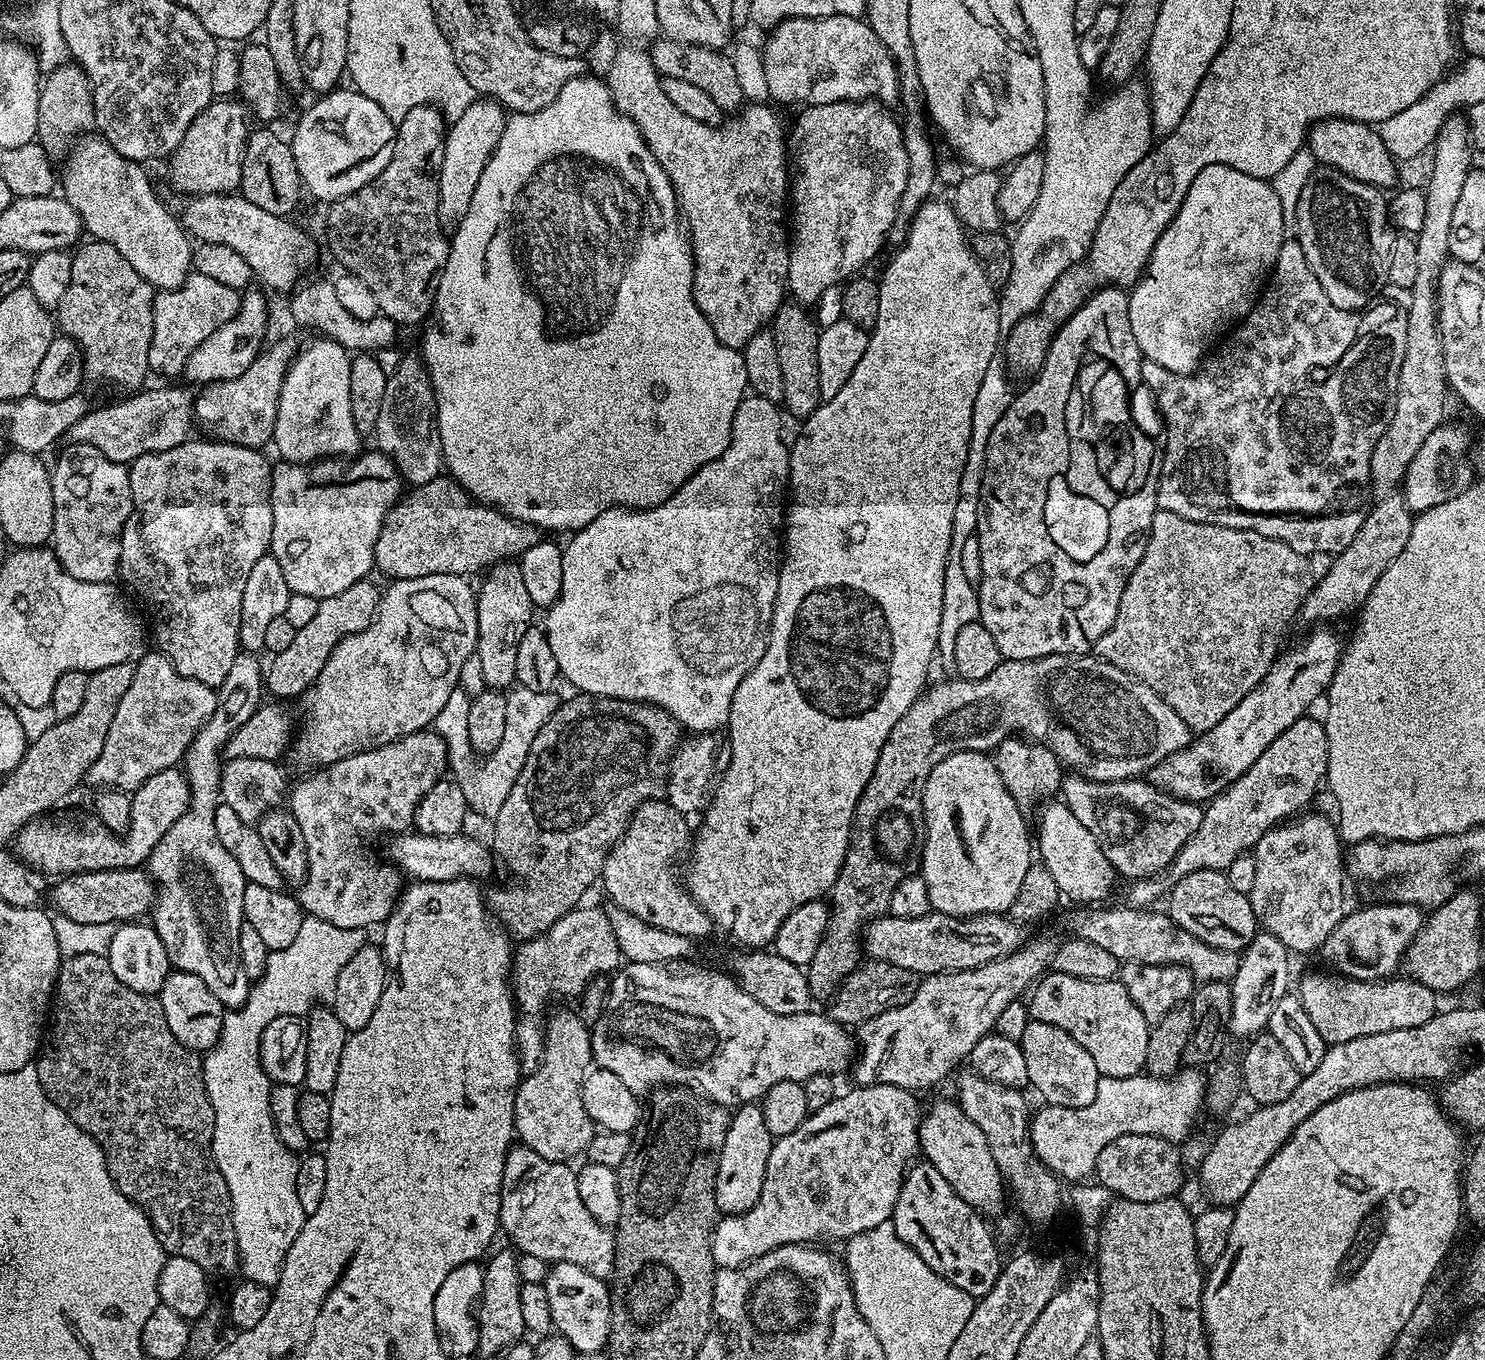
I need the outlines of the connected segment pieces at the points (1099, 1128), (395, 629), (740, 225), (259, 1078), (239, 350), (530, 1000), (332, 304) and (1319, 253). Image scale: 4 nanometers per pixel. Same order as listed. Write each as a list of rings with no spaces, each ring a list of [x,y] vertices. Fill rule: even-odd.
[[[1181,1067],[1175,1076],[1161,1078],[1141,1074],[1130,1078],[1110,1078],[1101,1076],[1098,1092],[1090,1106],[1081,1108],[1063,1108],[1049,1104],[1042,1107],[1040,1113],[1030,1120],[1032,1130],[1032,1151],[1052,1173],[1064,1182],[1080,1182],[1091,1177],[1096,1170],[1098,1154],[1102,1146],[1110,1146],[1114,1138],[1122,1138],[1126,1134],[1146,1134],[1161,1136],[1164,1140],[1183,1142],[1193,1135],[1192,1127],[1196,1124],[1200,1112],[1204,1108],[1204,1090],[1206,1076],[1200,1068]]]
[[[430,574],[424,578],[402,579],[395,581],[391,585],[389,592],[385,591],[380,598],[380,609],[376,612],[376,617],[372,620],[372,625],[365,632],[350,634],[334,646],[330,658],[322,668],[322,674],[307,689],[302,697],[302,703],[306,710],[306,726],[299,729],[294,743],[291,745],[290,754],[300,764],[305,764],[308,770],[315,766],[327,766],[344,757],[353,756],[354,753],[365,752],[367,749],[378,748],[390,741],[397,740],[399,737],[406,737],[412,733],[425,731],[434,721],[435,717],[444,708],[448,697],[459,687],[462,672],[468,662],[471,661],[476,650],[478,638],[478,614],[476,613],[477,593],[474,588],[468,585],[469,581],[462,576],[454,574]]]
[[[624,44],[617,50],[616,57],[613,58],[612,65],[608,68],[606,83],[610,91],[612,91],[612,100],[616,104],[617,110],[621,114],[629,116],[640,127],[640,132],[648,144],[648,149],[654,154],[654,158],[662,166],[662,170],[666,170],[666,174],[674,186],[676,203],[680,206],[680,215],[683,223],[686,225],[686,231],[692,245],[692,267],[694,268],[692,293],[694,294],[694,302],[698,302],[698,310],[702,310],[706,322],[710,322],[710,327],[713,328],[714,334],[718,334],[718,338],[722,343],[731,348],[742,350],[746,346],[746,342],[750,342],[750,338],[757,336],[765,325],[773,319],[781,304],[786,300],[788,249],[790,247],[790,232],[786,227],[785,212],[786,201],[790,196],[786,124],[780,121],[780,116],[774,109],[767,108],[764,104],[750,105],[751,103],[749,103],[747,106],[741,107],[731,117],[733,120],[725,119],[717,125],[703,124],[698,118],[690,118],[690,114],[682,114],[682,110],[678,110],[678,106],[674,106],[674,102],[670,102],[670,98],[664,89],[663,79],[660,73],[656,71],[656,67],[652,65],[651,55],[645,49],[643,52],[636,44]]]
[[[305,915],[301,928],[294,938],[294,942],[290,942],[290,946],[286,946],[286,950],[278,950],[277,952],[269,952],[267,955],[267,963],[264,966],[264,973],[260,980],[255,981],[249,987],[248,997],[246,1002],[240,1008],[233,1008],[225,1011],[224,1025],[220,1031],[220,1040],[211,1050],[203,1057],[202,1063],[204,1066],[204,1085],[208,1091],[210,1102],[214,1106],[214,1134],[212,1135],[212,1159],[216,1162],[216,1169],[222,1174],[222,1178],[226,1178],[226,1186],[230,1190],[230,1198],[232,1199],[232,1221],[234,1222],[234,1230],[236,1231],[236,1241],[242,1253],[242,1268],[245,1273],[250,1274],[250,1279],[256,1284],[261,1284],[263,1288],[275,1289],[276,1283],[280,1280],[282,1274],[282,1266],[286,1254],[290,1250],[290,1246],[294,1242],[294,1238],[298,1238],[298,1230],[302,1230],[305,1222],[304,1211],[298,1202],[298,1186],[296,1179],[298,1178],[298,1163],[297,1153],[294,1153],[280,1141],[280,1133],[277,1132],[275,1123],[272,1119],[272,1103],[270,1102],[270,1094],[272,1093],[273,1085],[268,1079],[268,1075],[264,1072],[264,1067],[260,1064],[260,1039],[262,1038],[262,1030],[266,1030],[266,1026],[270,1026],[270,1022],[274,1022],[274,1018],[279,1016],[295,1016],[304,1018],[311,1013],[314,1005],[317,1002],[324,1002],[331,997],[336,990],[338,982],[338,970],[342,970],[342,966],[346,966],[346,962],[350,962],[350,958],[354,958],[354,954],[359,948],[365,947],[366,940],[365,929],[362,928],[343,928],[342,926],[334,926],[334,922],[326,922],[318,919],[317,916]]]
[[[247,289],[241,295],[238,314],[210,334],[201,346],[196,346],[194,353],[187,358],[182,376],[189,385],[203,386],[213,384],[214,381],[240,377],[249,369],[250,362],[259,355],[268,322],[268,302],[264,292],[262,294],[254,289]]]
[[[584,907],[571,908],[565,916],[558,918],[558,922],[554,922],[554,926],[550,926],[550,930],[546,930],[542,936],[536,936],[532,940],[525,940],[515,945],[510,980],[514,985],[514,998],[518,1003],[516,1050],[520,1058],[521,1073],[533,1072],[534,1069],[544,1063],[544,1025],[546,1018],[544,1013],[542,1015],[541,1013],[548,1002],[548,992],[560,1000],[574,999],[575,1001],[587,991],[593,981],[600,978],[596,976],[606,975],[605,977],[607,977],[621,967],[620,947],[615,934],[612,933],[607,911],[603,907],[601,909]]]
[[[301,283],[290,296],[294,318],[301,329],[317,328],[317,330],[320,331],[317,333],[323,334],[327,339],[338,342],[344,348],[347,348],[356,354],[364,354],[369,350],[376,350],[372,348],[384,348],[395,338],[396,332],[398,332],[397,325],[393,324],[392,321],[383,314],[370,318],[369,320],[359,320],[358,318],[354,318],[352,314],[346,314],[342,302],[338,302],[338,298],[336,297],[335,283],[303,284],[304,283]]]
[[[1324,166],[1312,173],[1306,186],[1302,186],[1302,198],[1298,198],[1295,239],[1302,246],[1302,254],[1306,254],[1306,262],[1310,262],[1310,270],[1314,270],[1318,282],[1322,282],[1326,298],[1347,312],[1369,307],[1388,284],[1390,250],[1396,236],[1391,232],[1390,204],[1384,196],[1385,193],[1372,184],[1347,176],[1337,168]]]

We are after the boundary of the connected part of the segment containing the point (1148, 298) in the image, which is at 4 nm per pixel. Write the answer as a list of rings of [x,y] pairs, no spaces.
[[[1225,164],[1206,166],[1206,170],[1202,170],[1202,174],[1198,174],[1198,178],[1194,178],[1194,182],[1186,194],[1182,206],[1174,214],[1174,218],[1168,223],[1164,233],[1158,238],[1158,242],[1154,246],[1154,250],[1148,259],[1148,267],[1144,269],[1144,275],[1136,281],[1128,297],[1130,330],[1134,334],[1134,342],[1138,342],[1141,357],[1143,357],[1144,360],[1158,362],[1158,366],[1166,366],[1166,370],[1170,370],[1179,376],[1191,376],[1192,373],[1200,367],[1209,349],[1211,349],[1233,325],[1243,320],[1244,317],[1251,312],[1252,307],[1256,305],[1257,299],[1262,292],[1261,285],[1269,279],[1272,269],[1276,267],[1276,259],[1282,250],[1285,239],[1286,233],[1284,230],[1282,202],[1278,198],[1275,187],[1273,187],[1269,181],[1259,180],[1250,174],[1242,174],[1242,170],[1234,170]]]

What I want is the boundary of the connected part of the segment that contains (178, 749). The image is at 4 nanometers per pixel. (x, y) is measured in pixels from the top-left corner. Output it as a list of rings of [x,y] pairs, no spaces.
[[[159,650],[145,651],[135,661],[134,678],[122,694],[122,702],[118,702],[118,710],[114,713],[114,722],[110,722],[110,734],[106,734],[106,743],[102,746],[102,754],[90,766],[87,783],[96,784],[101,789],[115,789],[116,792],[133,793],[154,774],[167,768],[175,768],[184,759],[184,752],[192,744],[192,740],[200,733],[201,726],[214,714],[218,703],[217,689],[206,686],[194,678],[186,678],[174,670],[174,666],[163,652]]]

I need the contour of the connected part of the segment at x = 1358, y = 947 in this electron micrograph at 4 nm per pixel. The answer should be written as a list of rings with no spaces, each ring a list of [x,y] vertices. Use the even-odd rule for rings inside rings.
[[[1372,904],[1369,908],[1349,911],[1334,926],[1330,938],[1322,947],[1324,960],[1333,964],[1341,977],[1354,980],[1383,981],[1391,977],[1401,967],[1410,942],[1424,924],[1425,913],[1414,904]],[[1396,968],[1396,971],[1394,971]]]

